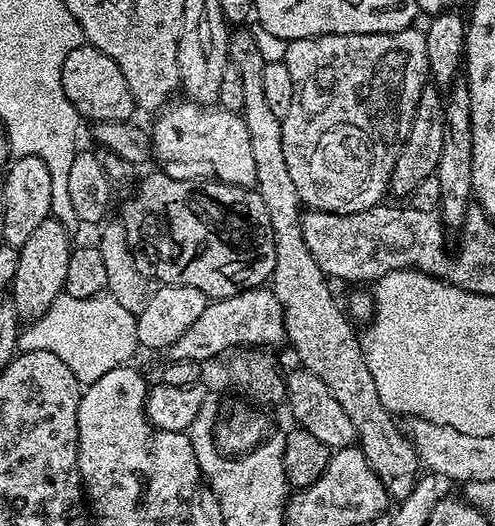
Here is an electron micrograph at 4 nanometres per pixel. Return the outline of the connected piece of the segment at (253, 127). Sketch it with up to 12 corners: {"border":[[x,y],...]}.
{"border":[[250,31],[229,36],[275,239],[286,343],[349,414],[388,497],[419,456],[383,405],[356,325],[305,246],[280,116]]}

